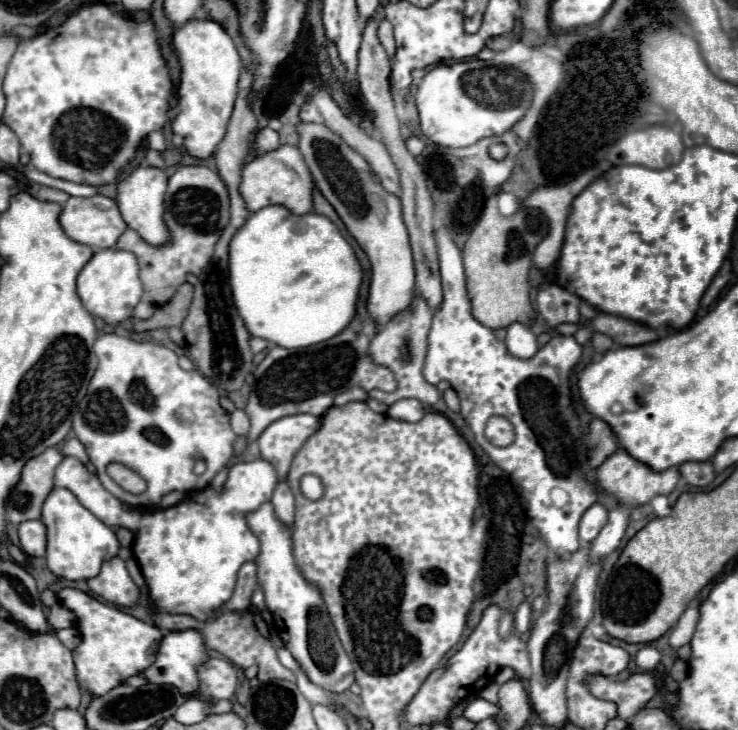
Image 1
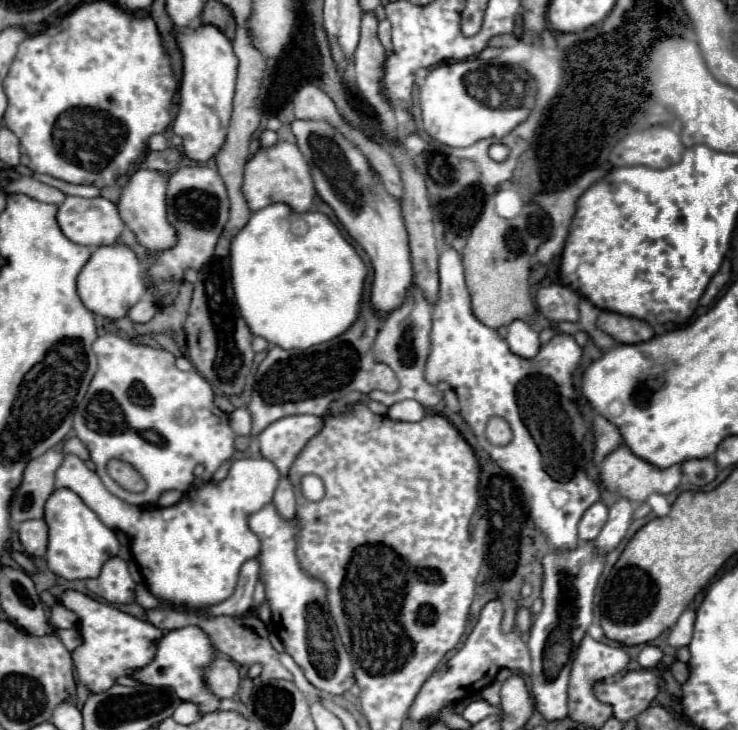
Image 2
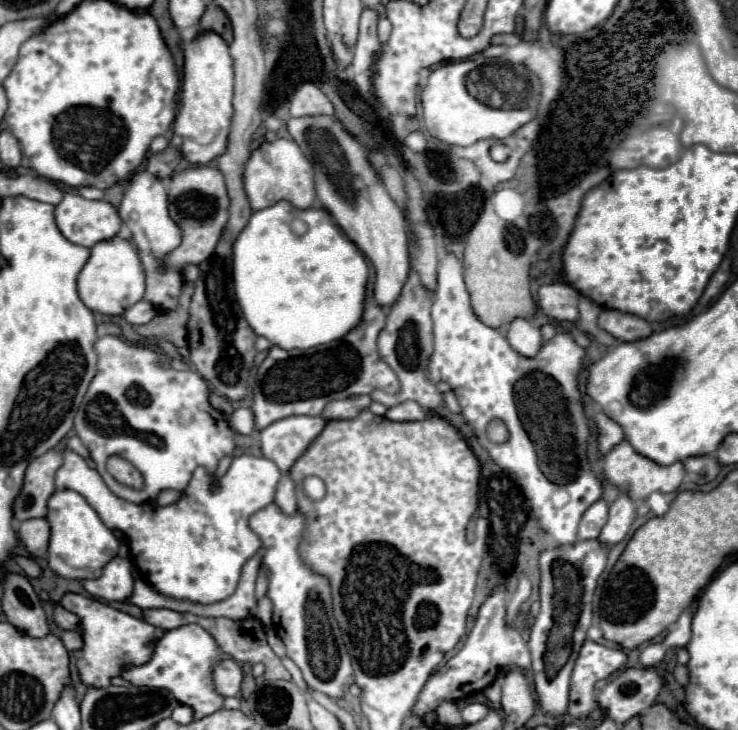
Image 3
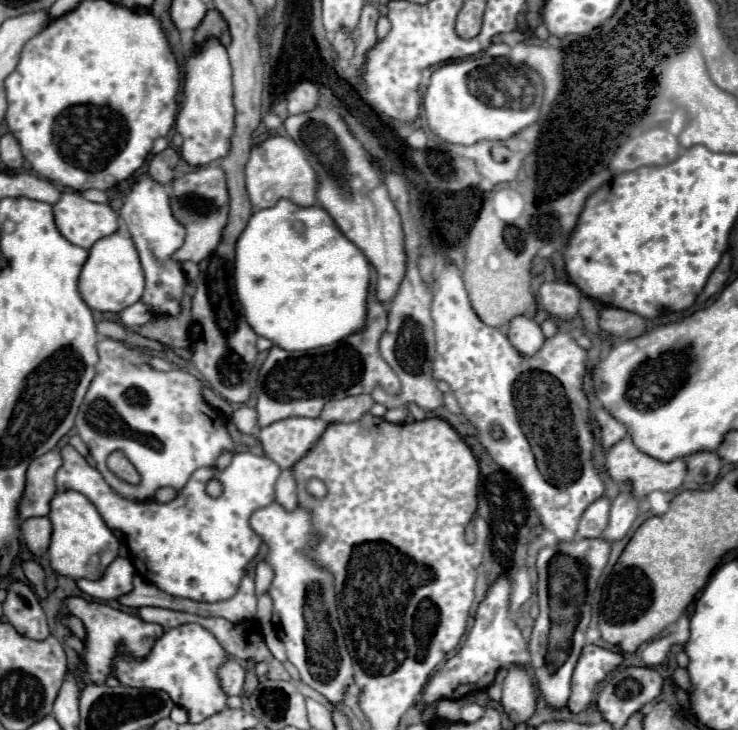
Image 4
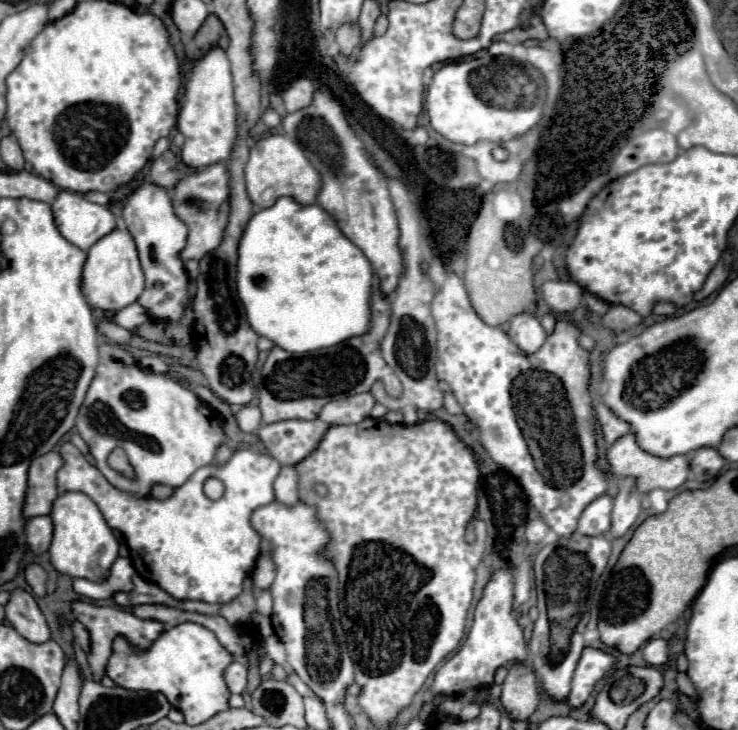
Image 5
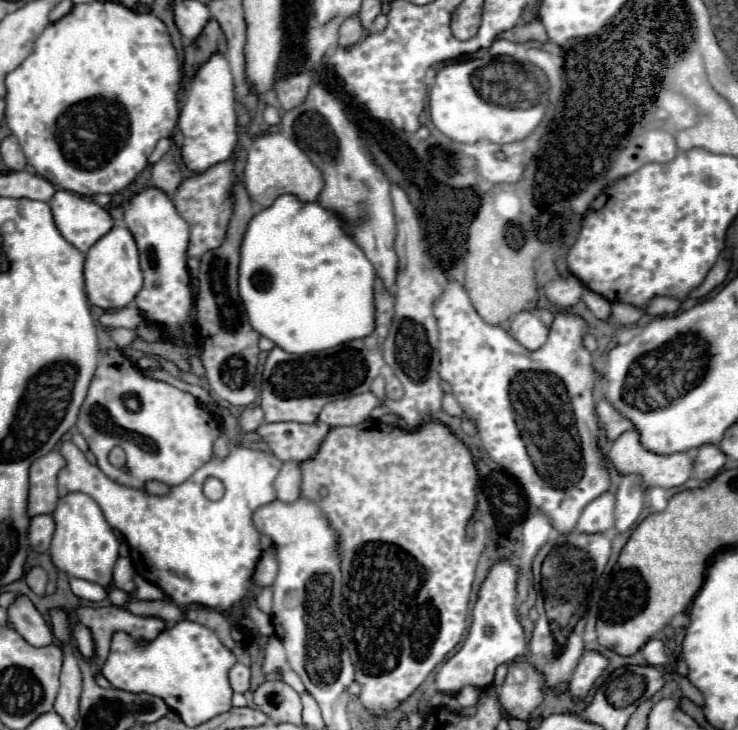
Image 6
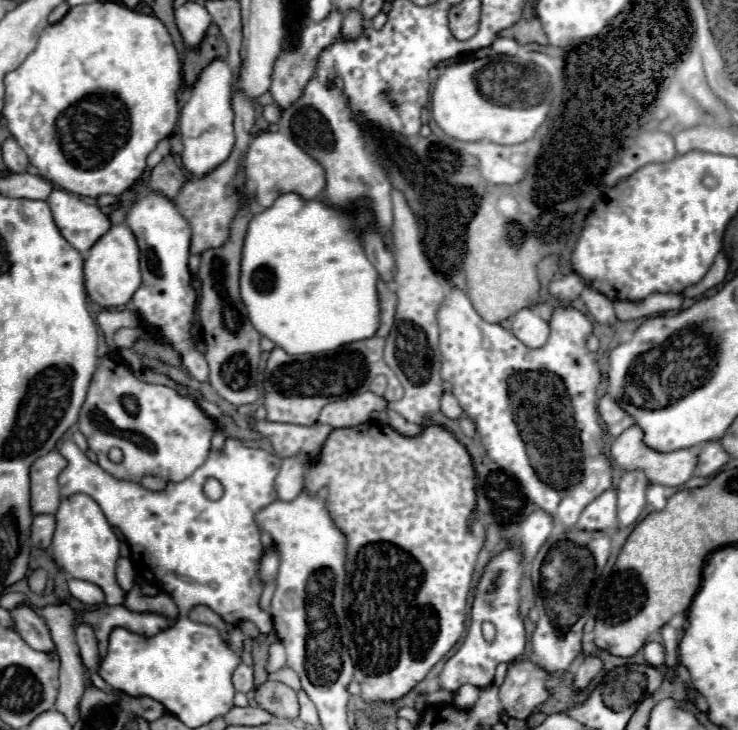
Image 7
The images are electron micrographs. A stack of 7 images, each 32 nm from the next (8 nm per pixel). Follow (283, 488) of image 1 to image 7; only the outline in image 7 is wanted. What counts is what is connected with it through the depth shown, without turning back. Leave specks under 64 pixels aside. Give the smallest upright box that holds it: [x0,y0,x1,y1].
[274,458,308,502]

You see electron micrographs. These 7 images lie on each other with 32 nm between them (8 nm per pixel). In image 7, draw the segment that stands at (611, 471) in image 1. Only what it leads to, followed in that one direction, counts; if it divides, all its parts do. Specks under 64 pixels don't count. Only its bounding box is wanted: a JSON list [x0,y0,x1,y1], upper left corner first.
[610,426,696,486]

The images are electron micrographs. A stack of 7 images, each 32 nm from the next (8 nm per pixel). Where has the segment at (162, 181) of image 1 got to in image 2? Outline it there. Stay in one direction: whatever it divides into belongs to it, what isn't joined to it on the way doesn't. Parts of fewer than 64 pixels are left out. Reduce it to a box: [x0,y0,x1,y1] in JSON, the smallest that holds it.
[118,168,176,252]

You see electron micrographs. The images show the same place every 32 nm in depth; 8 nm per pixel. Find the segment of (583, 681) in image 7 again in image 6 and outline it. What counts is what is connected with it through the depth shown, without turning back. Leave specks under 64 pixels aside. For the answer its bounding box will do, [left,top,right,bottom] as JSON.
[570,650,608,702]

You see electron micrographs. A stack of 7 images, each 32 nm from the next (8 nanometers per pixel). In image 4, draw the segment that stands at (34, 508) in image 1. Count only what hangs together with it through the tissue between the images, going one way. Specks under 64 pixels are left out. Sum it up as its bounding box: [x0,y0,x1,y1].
[18,450,62,520]

